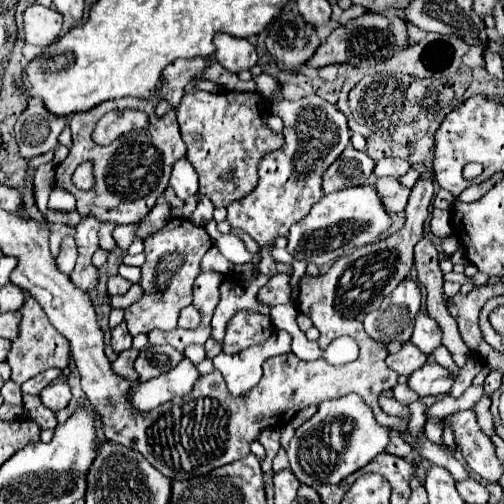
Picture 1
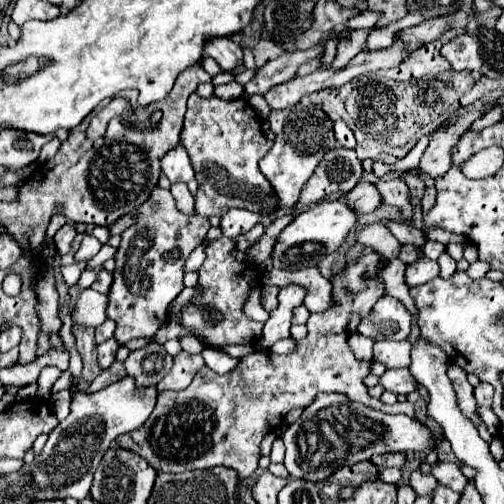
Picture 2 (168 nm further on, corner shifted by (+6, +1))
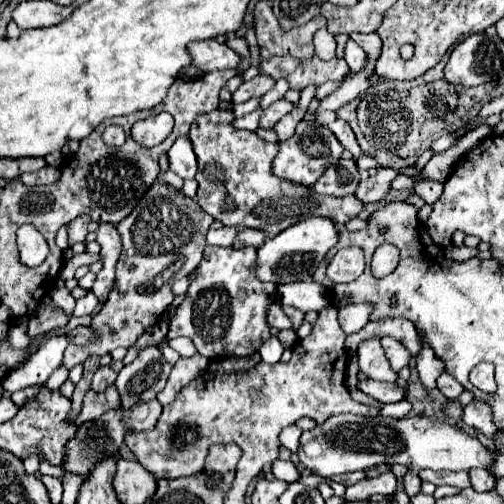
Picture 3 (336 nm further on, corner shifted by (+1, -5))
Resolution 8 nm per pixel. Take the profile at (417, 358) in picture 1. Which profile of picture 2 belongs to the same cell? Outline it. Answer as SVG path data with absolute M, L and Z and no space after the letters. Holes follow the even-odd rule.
M376 341L374 361L386 365L388 369L410 365L410 341Z

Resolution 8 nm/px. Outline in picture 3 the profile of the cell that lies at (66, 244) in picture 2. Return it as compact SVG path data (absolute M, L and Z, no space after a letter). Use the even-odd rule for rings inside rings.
M79 215L69 223L69 245L75 245L77 241L85 241L87 237L87 227L91 223L89 215Z

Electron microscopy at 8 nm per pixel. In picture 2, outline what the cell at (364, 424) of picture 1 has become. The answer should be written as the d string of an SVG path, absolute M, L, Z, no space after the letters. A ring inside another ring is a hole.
M320 393L280 437L286 445L284 465L290 477L314 483L326 481L340 467L366 461L376 453L426 451L434 443L432 433L420 421L406 415L386 415L362 403L354 403L342 393Z

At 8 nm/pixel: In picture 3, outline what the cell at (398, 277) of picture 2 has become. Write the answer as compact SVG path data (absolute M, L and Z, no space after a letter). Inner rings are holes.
M423 343L423 349L417 355L417 373L423 387L427 389L435 389L435 381L443 373L443 363L439 363L439 359L435 359L433 355L435 353L431 353L427 343Z

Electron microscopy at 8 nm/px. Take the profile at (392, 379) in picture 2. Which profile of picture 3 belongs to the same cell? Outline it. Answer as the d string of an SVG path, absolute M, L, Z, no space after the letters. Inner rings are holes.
M361 379L357 383L357 387L365 395L377 399L379 403L397 403L405 397L405 389L397 387L395 383L383 383L383 381L375 381L375 379Z

